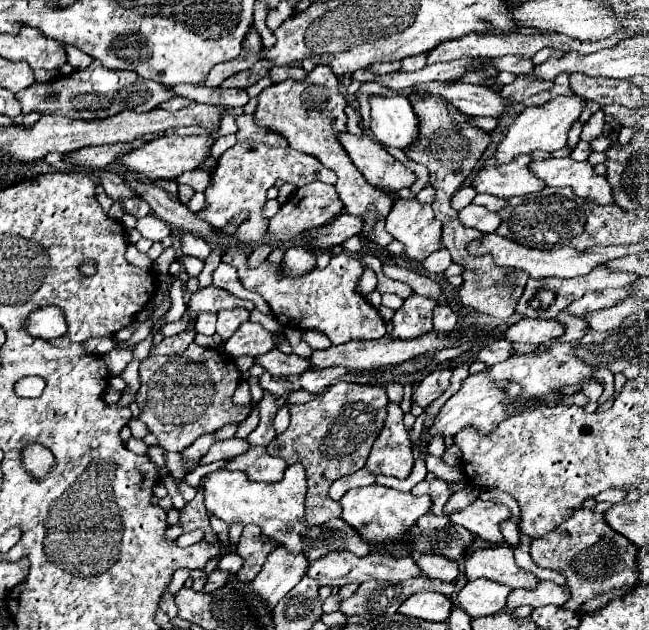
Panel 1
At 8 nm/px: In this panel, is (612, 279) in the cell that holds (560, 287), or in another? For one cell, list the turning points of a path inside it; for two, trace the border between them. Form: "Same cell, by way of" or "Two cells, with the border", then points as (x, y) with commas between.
Same cell, by way of (586, 285)

